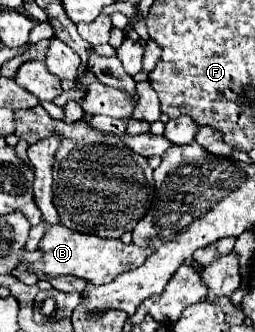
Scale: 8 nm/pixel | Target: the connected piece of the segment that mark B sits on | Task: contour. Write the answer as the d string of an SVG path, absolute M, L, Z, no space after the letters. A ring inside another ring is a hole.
M64 224L50 226L38 244L38 250L42 252L42 258L32 264L20 262L16 266L16 272L30 272L40 280L52 280L60 274L72 274L72 276L86 278L90 284L96 286L112 282L116 276L120 276L120 272L128 272L140 266L152 254L150 248L142 250L134 244L124 244L122 240L116 238L100 238L94 234L72 232L70 228L64 228Z

